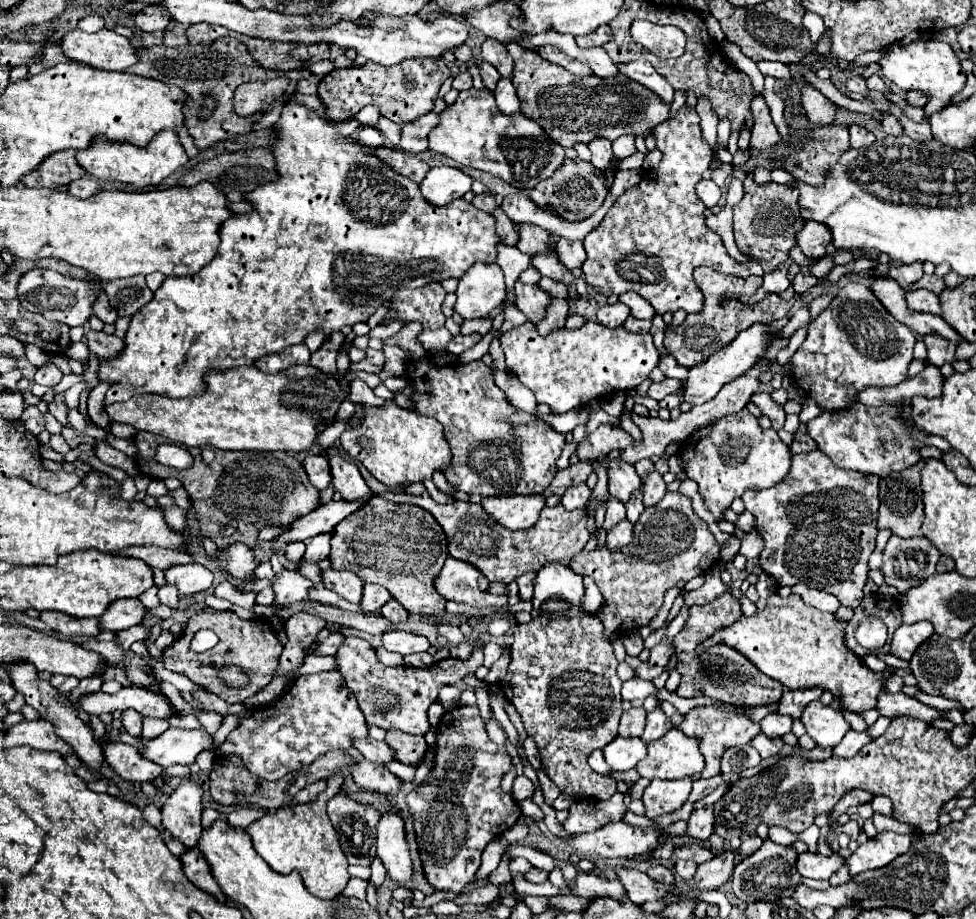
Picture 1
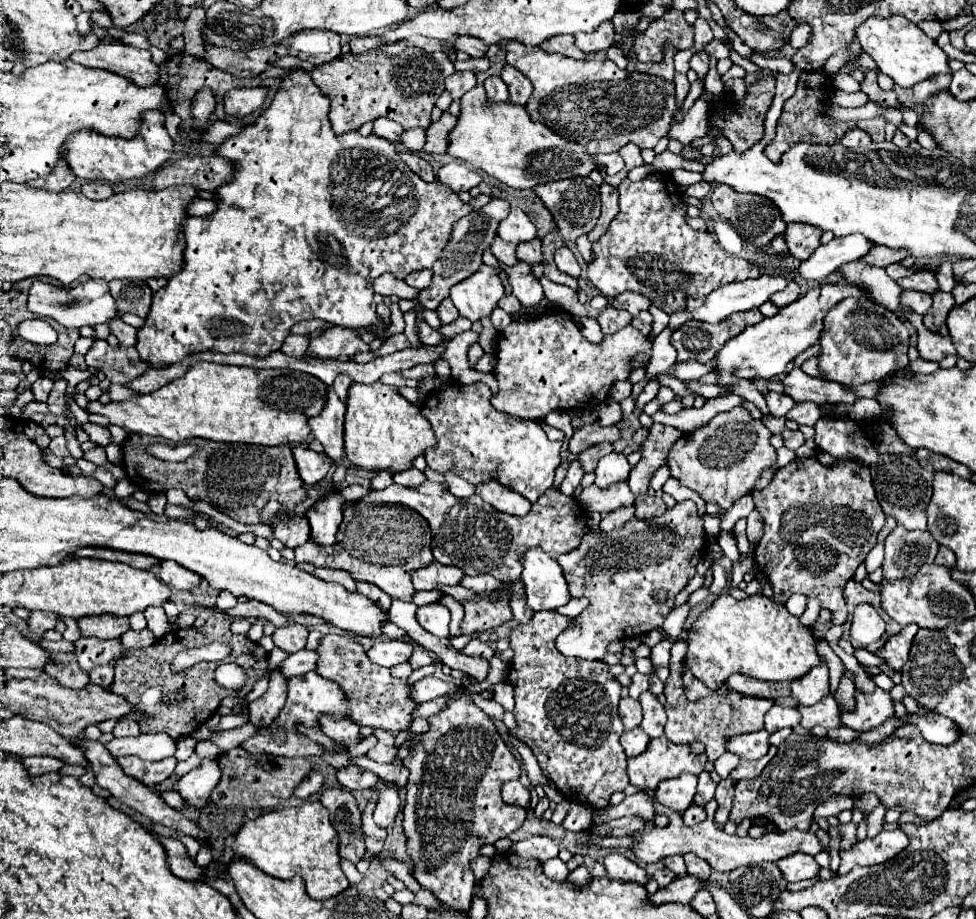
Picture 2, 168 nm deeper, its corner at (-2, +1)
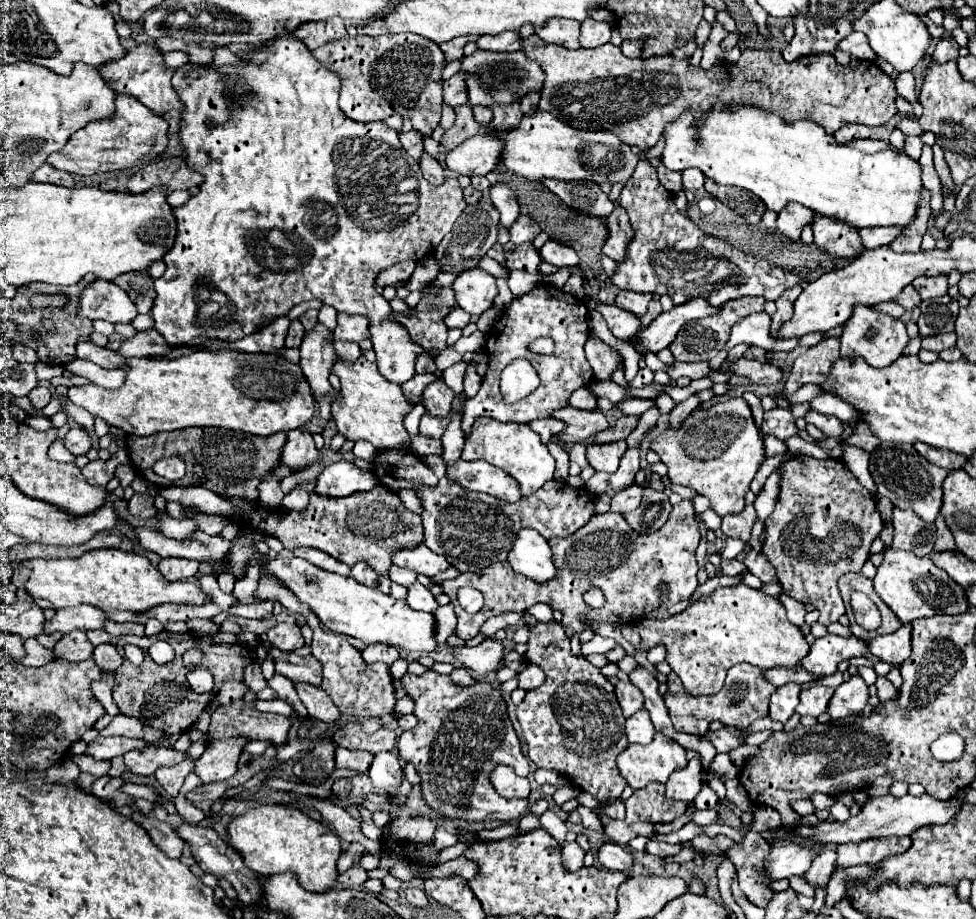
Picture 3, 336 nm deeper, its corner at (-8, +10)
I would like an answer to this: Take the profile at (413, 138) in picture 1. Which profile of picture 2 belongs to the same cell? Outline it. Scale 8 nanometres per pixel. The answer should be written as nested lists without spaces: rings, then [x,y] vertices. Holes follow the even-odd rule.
[[[449,111],[443,113],[441,121],[431,123],[427,129],[427,143],[423,147],[425,153],[445,153],[447,151],[447,135],[451,131],[451,127],[455,127],[457,117],[453,117]]]

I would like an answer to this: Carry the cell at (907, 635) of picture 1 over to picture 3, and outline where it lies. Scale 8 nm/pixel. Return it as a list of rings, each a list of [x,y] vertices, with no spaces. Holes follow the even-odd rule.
[[[903,624],[891,634],[873,638],[869,642],[869,652],[889,664],[899,666],[911,654],[911,624]]]

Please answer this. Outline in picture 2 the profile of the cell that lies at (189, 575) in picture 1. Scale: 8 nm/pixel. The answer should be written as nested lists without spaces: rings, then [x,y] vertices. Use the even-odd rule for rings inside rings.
[[[161,561],[159,565],[159,579],[179,591],[191,591],[201,583],[201,577],[195,575],[193,571],[181,567],[179,563],[173,561]]]

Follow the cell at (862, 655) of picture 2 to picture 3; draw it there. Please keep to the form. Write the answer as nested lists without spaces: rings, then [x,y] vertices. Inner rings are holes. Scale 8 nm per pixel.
[[[827,634],[823,638],[817,638],[811,644],[809,654],[801,660],[801,666],[811,672],[817,678],[823,678],[827,674],[835,674],[837,664],[841,660],[849,660],[851,656],[867,656],[869,654],[869,646],[865,640],[861,638],[843,638],[843,636],[835,636],[835,634]]]

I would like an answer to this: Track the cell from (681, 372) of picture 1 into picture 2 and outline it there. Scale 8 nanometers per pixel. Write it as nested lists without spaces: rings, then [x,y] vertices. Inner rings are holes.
[[[689,361],[689,363],[679,363],[675,365],[677,371],[677,379],[685,381],[685,379],[701,379],[705,373],[711,373],[711,369],[715,367],[715,361],[707,361],[707,363],[697,363],[697,361]]]

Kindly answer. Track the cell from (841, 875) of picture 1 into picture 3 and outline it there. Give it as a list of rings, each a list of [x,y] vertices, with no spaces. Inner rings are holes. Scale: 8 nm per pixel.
[[[792,876],[789,878],[789,886],[796,892],[807,897],[814,897],[815,890],[807,884],[804,876]]]

